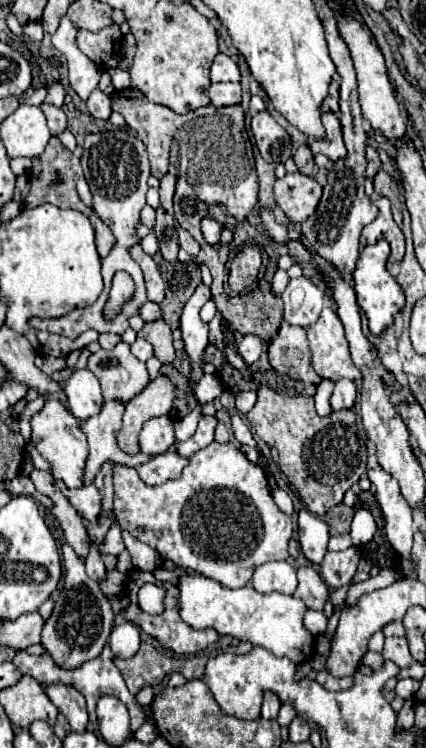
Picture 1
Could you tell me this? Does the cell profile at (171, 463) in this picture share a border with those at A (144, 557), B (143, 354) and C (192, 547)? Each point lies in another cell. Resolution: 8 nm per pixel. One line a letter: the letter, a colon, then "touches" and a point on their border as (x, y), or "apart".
A: apart
B: apart
C: touches (163, 482)

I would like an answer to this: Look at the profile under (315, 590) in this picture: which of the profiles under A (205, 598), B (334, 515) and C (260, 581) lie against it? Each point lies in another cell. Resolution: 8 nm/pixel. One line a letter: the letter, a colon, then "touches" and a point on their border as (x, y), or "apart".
A: touches (301, 600)
B: apart
C: touches (297, 581)

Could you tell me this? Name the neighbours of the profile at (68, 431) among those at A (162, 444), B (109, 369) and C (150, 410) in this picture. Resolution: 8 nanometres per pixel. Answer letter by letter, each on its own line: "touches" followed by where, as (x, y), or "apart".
A: apart
B: apart
C: apart

